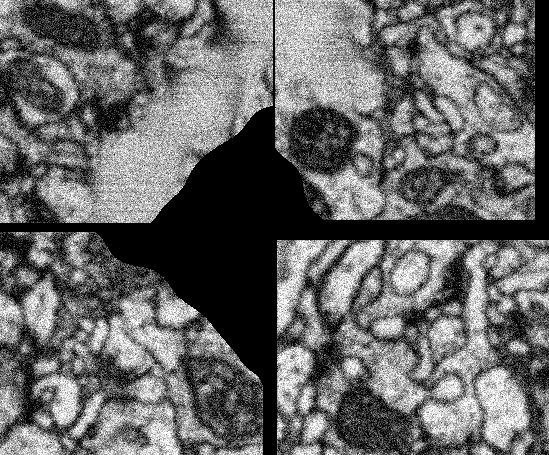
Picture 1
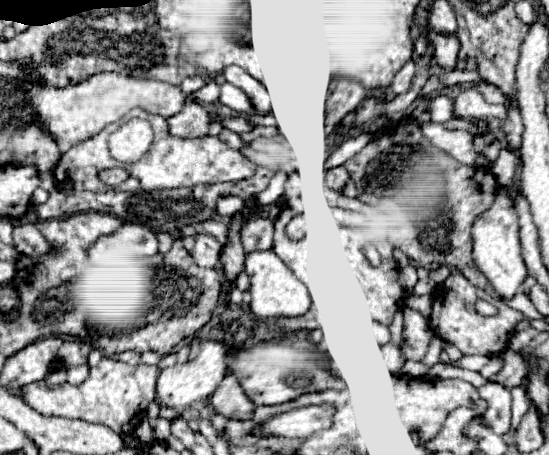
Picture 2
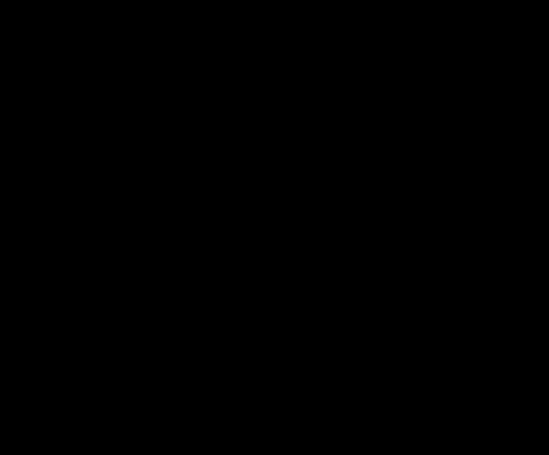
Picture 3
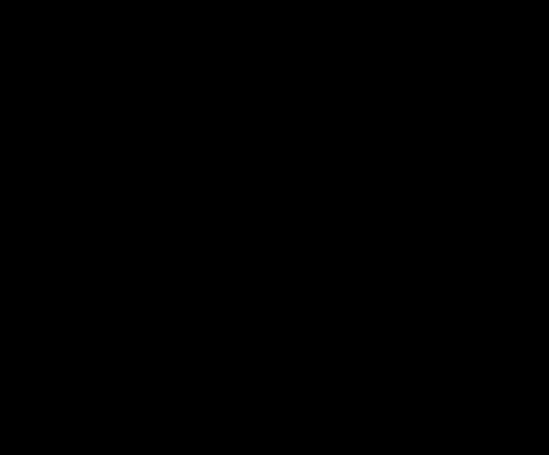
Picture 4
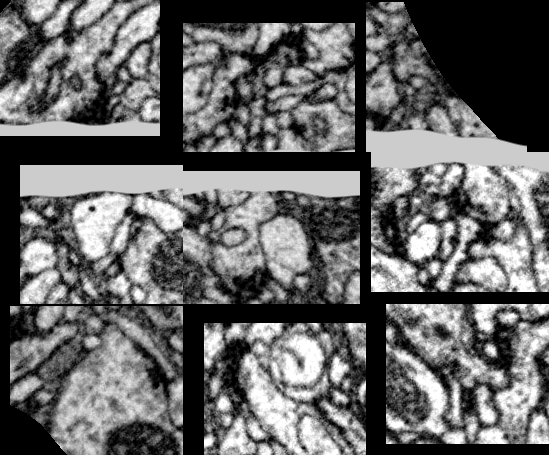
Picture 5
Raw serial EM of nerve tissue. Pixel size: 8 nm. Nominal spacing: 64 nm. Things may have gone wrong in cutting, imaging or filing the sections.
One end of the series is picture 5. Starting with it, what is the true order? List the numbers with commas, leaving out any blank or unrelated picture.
5, 1, 2

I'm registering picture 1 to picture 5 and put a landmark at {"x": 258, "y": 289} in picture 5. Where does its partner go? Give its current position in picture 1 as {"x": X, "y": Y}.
{"x": 473, "y": 445}

